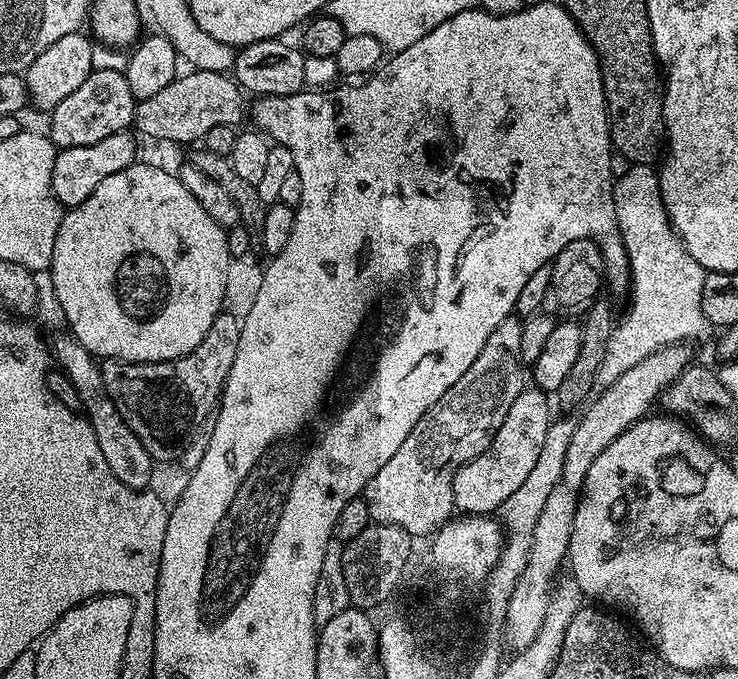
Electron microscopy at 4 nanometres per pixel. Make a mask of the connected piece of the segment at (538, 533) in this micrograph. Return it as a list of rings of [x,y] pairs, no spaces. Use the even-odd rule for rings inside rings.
[[[687,343],[671,344],[650,354],[650,358],[642,358],[638,366],[626,370],[626,374],[619,376],[609,388],[603,389],[599,393],[601,396],[597,395],[583,409],[584,417],[576,420],[576,429],[570,438],[570,446],[566,446],[566,458],[562,461],[562,478],[558,486],[550,490],[550,495],[534,522],[526,559],[519,569],[516,582],[511,585],[512,592],[507,593],[504,639],[509,649],[525,648],[534,642],[534,638],[538,638],[542,618],[546,618],[552,604],[556,571],[559,570],[560,563],[563,565],[568,559],[570,534],[574,534],[574,514],[580,501],[580,487],[584,484],[586,470],[590,470],[590,462],[594,462],[594,458],[598,458],[598,454],[602,454],[602,450],[606,450],[606,446],[610,446],[618,434],[622,434],[631,424],[645,419],[653,411],[652,403],[655,400],[657,403],[666,389],[689,367],[688,348]]]

